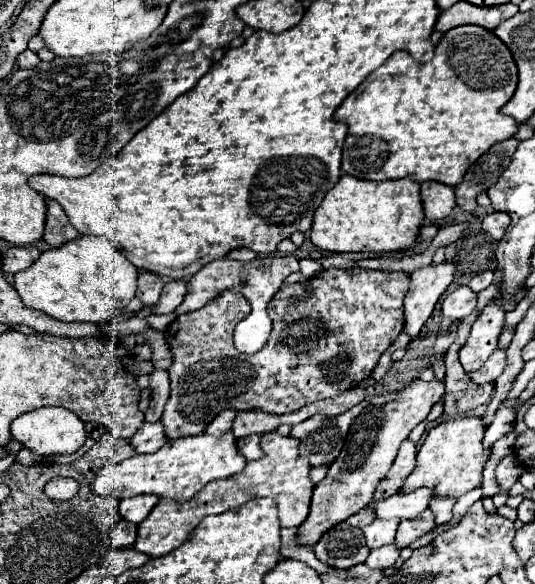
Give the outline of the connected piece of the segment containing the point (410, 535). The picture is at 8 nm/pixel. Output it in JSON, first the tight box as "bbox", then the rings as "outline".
{"bbox":[396,509,436,549],"outline":[[[426,509],[422,515],[418,515],[416,519],[404,519],[398,525],[398,533],[396,533],[396,545],[398,549],[408,547],[410,543],[414,543],[416,539],[420,539],[422,535],[426,535],[428,531],[432,531],[436,527],[434,523],[434,515],[430,509]]]}

